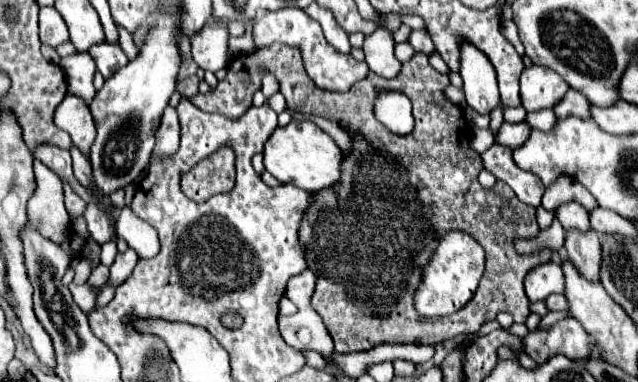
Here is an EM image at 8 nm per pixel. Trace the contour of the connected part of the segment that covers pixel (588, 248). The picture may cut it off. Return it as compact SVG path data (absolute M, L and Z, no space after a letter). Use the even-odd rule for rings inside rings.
M594 230L590 232L566 232L566 252L568 260L574 264L574 268L588 280L588 282L600 282L600 264L602 264L602 248L600 238Z

